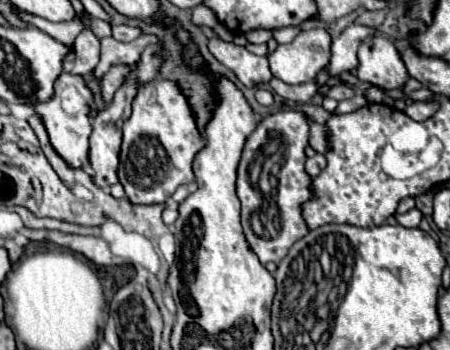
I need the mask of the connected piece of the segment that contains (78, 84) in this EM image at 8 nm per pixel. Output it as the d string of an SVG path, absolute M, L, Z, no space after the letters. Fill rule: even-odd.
M64 72L54 84L54 98L50 102L34 104L36 112L42 114L42 118L44 118L44 126L48 130L54 150L72 168L80 168L80 166L88 164L88 136L92 132L90 118L88 118L90 100L92 100L92 92L84 86L84 80L80 76L72 76L70 72Z

